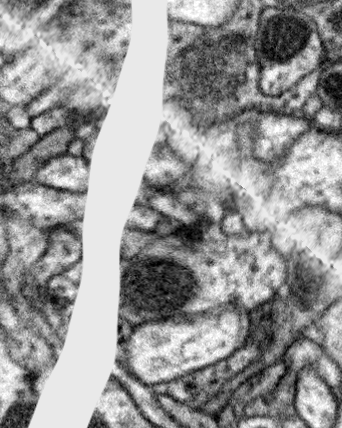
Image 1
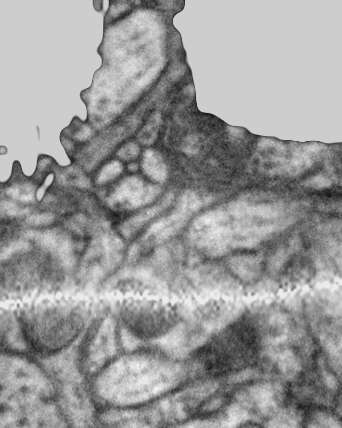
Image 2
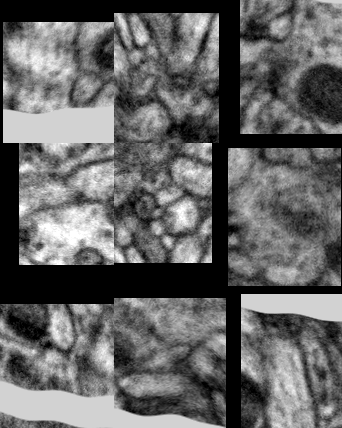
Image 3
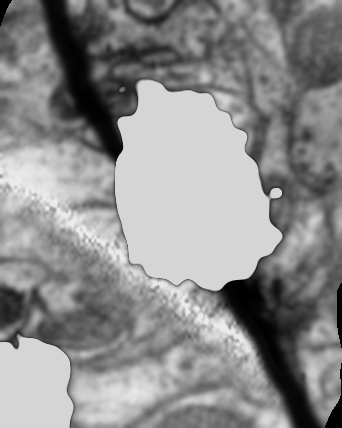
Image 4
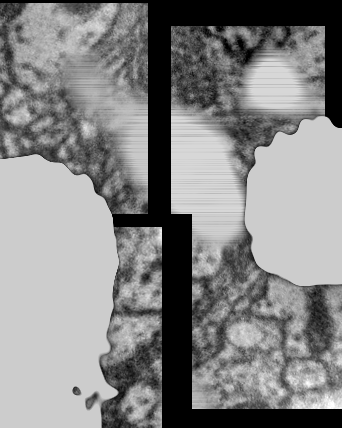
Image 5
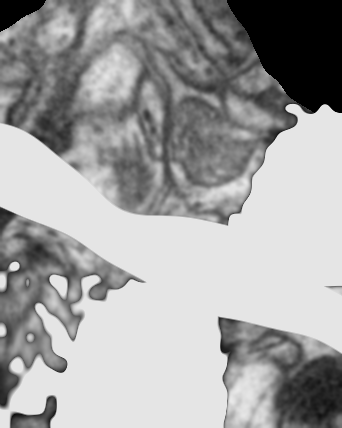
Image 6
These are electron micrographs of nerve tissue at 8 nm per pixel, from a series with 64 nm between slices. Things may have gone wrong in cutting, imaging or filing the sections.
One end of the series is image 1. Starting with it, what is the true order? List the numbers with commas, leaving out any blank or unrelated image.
1, 3, 4, 2, 6, 5

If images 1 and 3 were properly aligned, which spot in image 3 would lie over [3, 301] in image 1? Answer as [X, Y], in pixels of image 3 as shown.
[326, 218]

